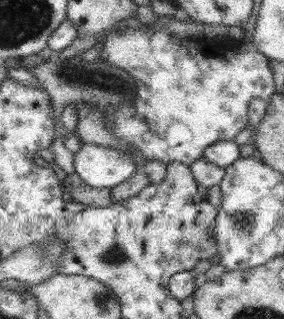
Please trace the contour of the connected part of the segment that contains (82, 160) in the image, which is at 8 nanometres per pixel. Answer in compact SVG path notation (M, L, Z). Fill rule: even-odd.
M83 143L74 155L75 173L93 188L111 188L124 183L137 170L132 158L112 147Z

